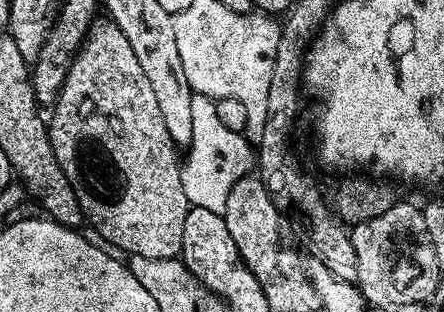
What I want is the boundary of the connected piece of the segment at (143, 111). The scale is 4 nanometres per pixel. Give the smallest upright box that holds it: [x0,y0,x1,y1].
[48,19,189,257]

